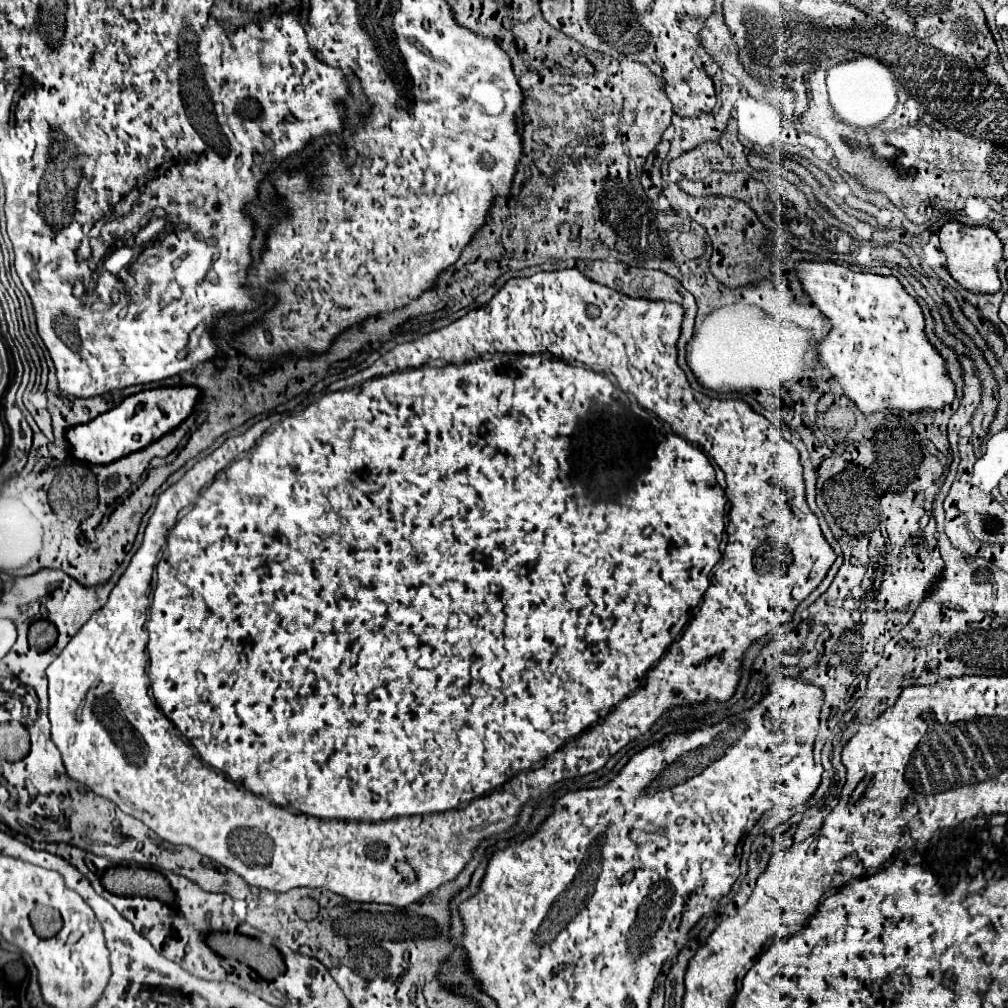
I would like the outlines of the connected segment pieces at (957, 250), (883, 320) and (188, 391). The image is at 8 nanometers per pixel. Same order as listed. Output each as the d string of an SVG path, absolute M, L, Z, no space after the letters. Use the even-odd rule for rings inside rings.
M948 221L940 229L940 251L946 255L946 267L950 275L968 291L974 293L996 293L1000 279L996 265L1002 259L1002 241L990 227L970 227L958 221Z
M796 261L794 273L800 279L804 295L832 321L832 329L818 343L820 363L838 379L844 397L848 397L864 417L880 411L900 409L900 411L920 411L920 409L940 409L954 401L956 387L948 375L946 359L934 349L926 335L926 323L920 305L914 297L906 293L894 275L876 273L856 273L838 263L816 263L816 261Z
M162 387L140 391L124 399L112 411L98 415L96 419L92 419L92 423L68 429L66 439L70 441L72 455L76 459L106 465L152 445L156 439L164 437L168 431L178 427L192 413L192 407L198 403L198 399L200 399L198 387Z

